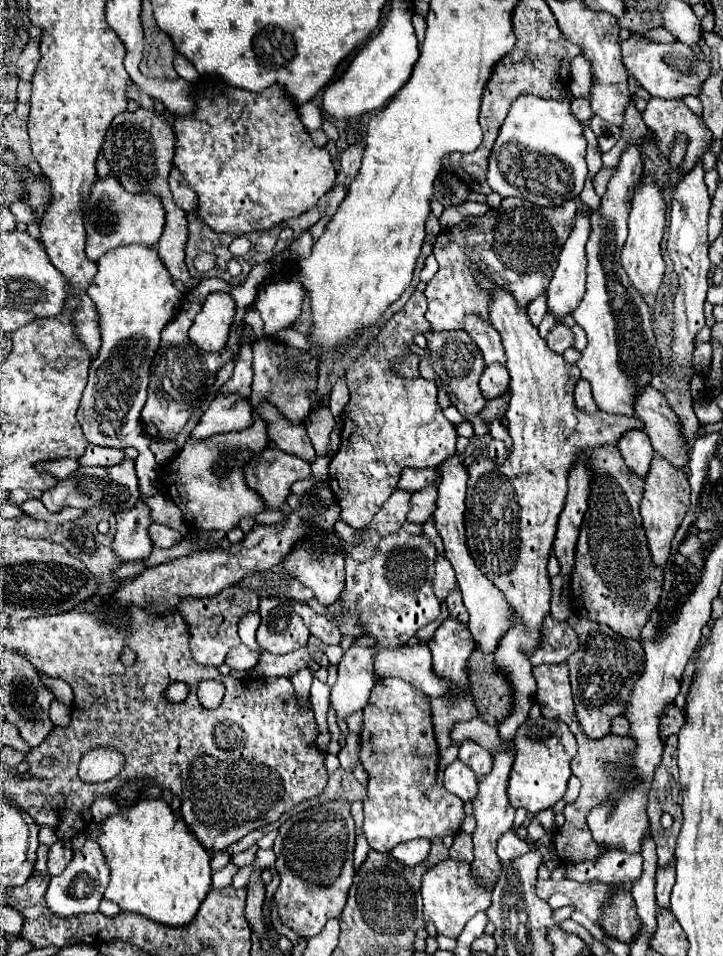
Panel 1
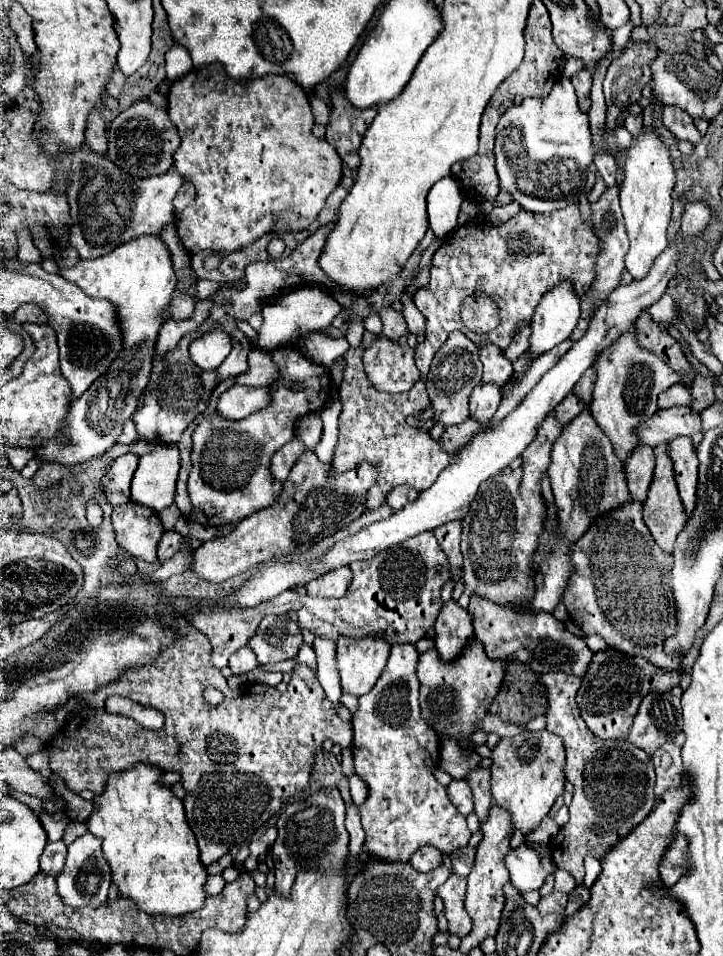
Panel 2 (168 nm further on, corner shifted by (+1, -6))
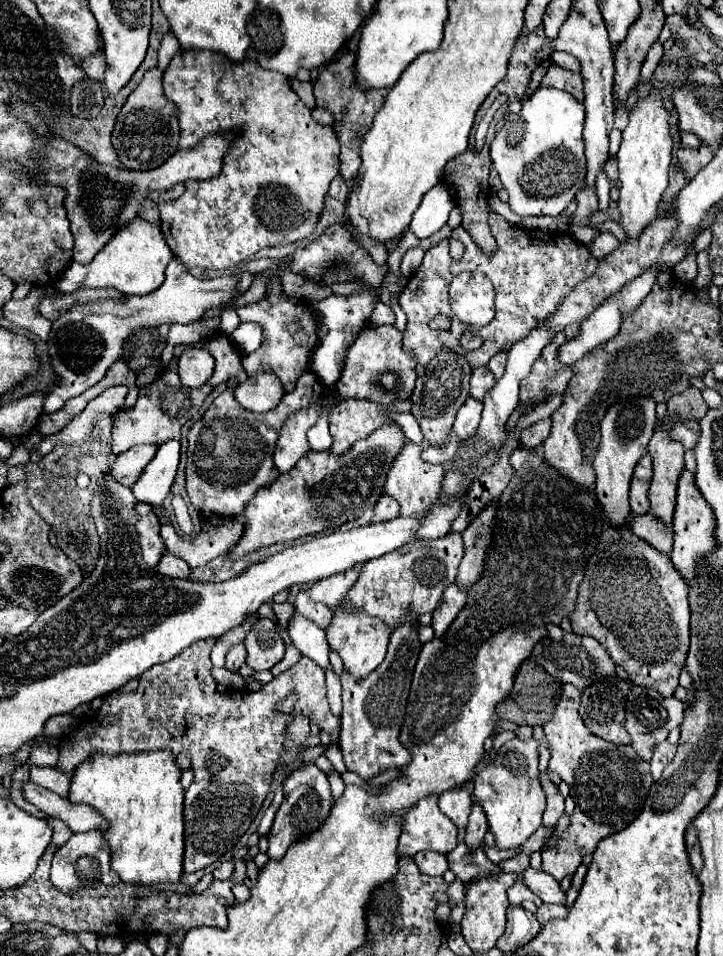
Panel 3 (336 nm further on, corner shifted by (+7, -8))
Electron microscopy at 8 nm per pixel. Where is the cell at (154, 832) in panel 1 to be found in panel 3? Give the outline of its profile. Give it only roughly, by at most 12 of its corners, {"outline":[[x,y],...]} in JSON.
{"outline":[[170,751],[100,755],[70,801],[108,827],[120,881],[178,883],[180,769]]}

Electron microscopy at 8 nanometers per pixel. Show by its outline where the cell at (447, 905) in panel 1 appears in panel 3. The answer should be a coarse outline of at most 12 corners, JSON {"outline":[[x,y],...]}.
{"outline":[[454,879],[448,887],[448,905],[454,909],[464,899],[466,885]]}

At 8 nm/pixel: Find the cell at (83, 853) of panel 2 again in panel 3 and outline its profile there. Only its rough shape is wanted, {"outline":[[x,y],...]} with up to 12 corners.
{"outline":[[100,831],[74,833],[56,851],[50,881],[74,893],[110,871]]}

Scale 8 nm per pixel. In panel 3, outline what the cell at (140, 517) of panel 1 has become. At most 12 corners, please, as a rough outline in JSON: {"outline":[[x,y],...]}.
{"outline":[[136,503],[136,531],[148,567],[156,567],[164,541],[160,519]]}

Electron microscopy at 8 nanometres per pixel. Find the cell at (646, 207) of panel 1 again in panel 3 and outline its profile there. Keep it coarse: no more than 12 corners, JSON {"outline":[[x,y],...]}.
{"outline":[[660,95],[638,99],[616,153],[626,241],[658,219],[672,139]]}

